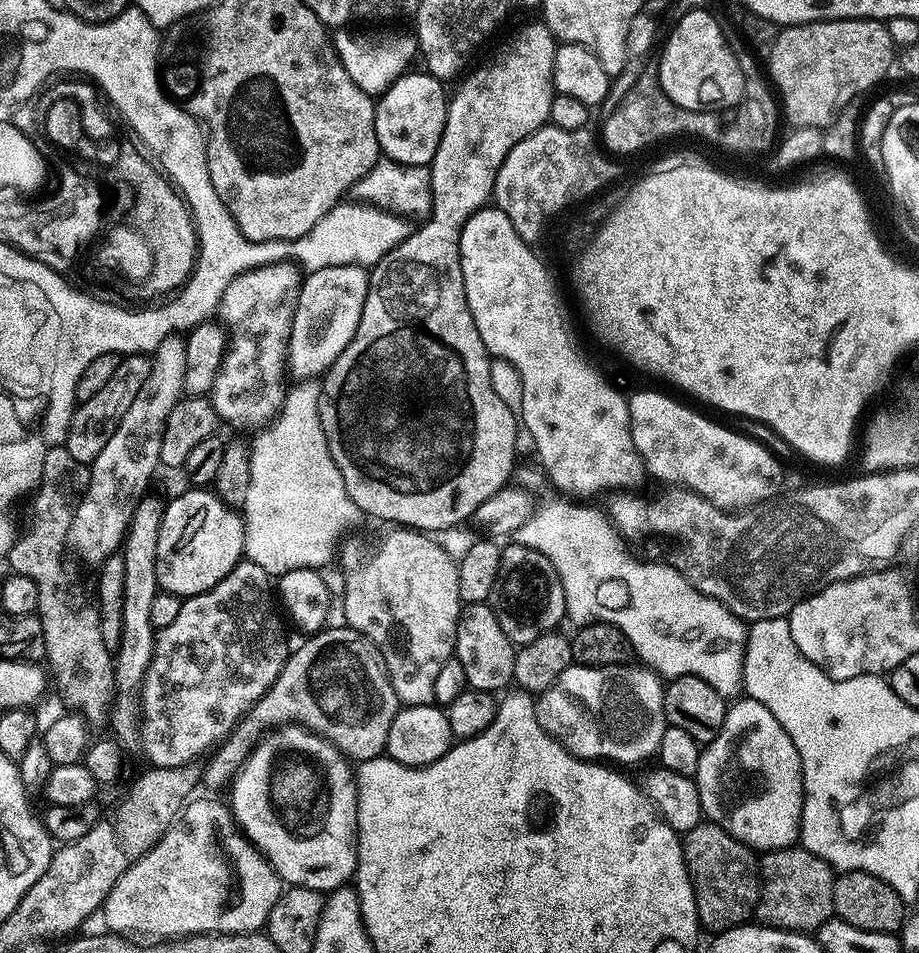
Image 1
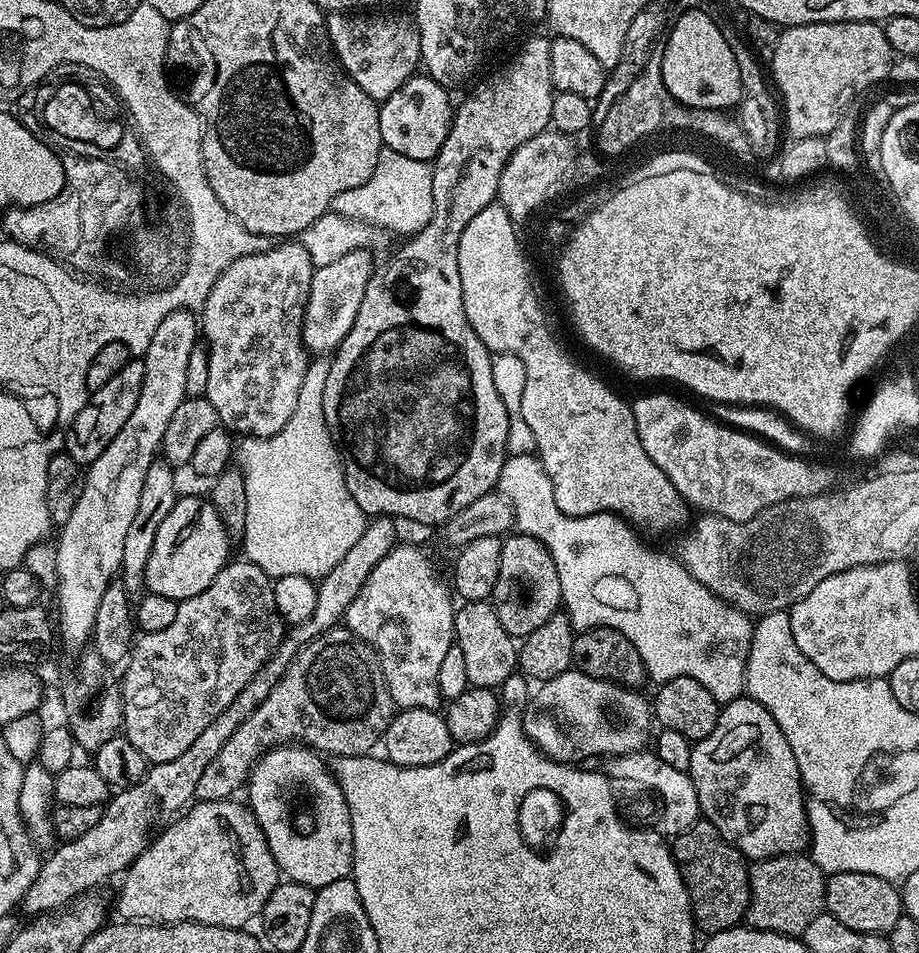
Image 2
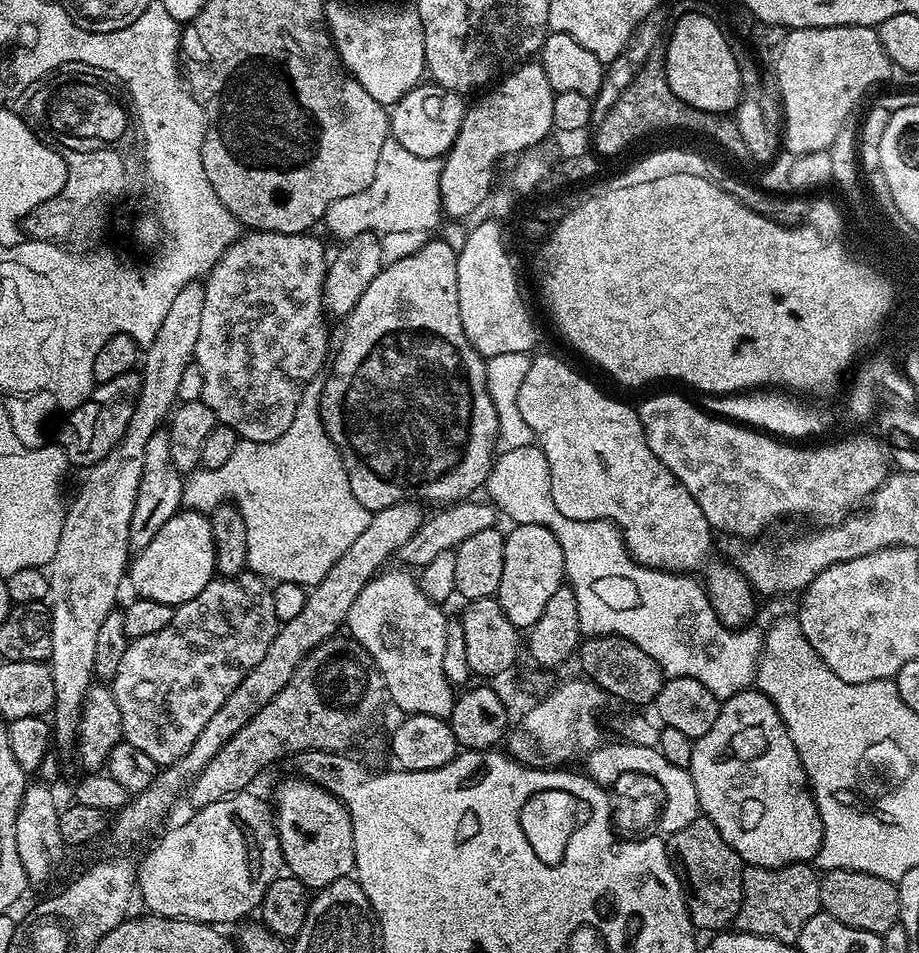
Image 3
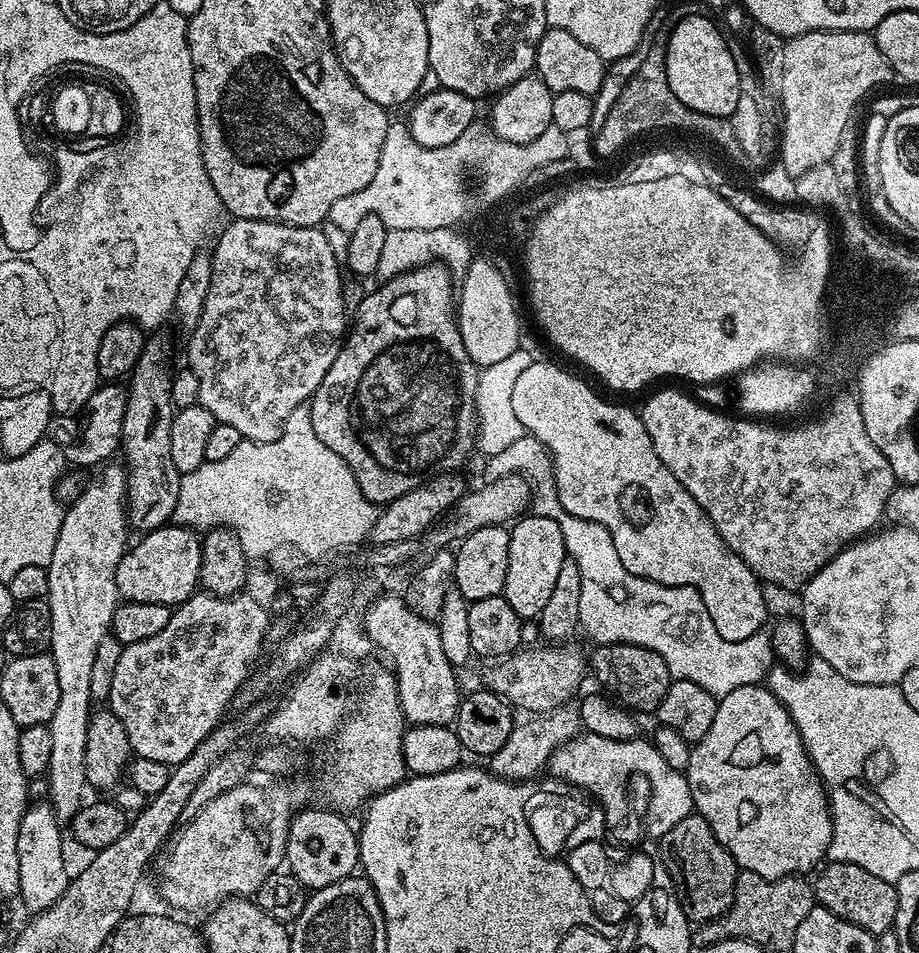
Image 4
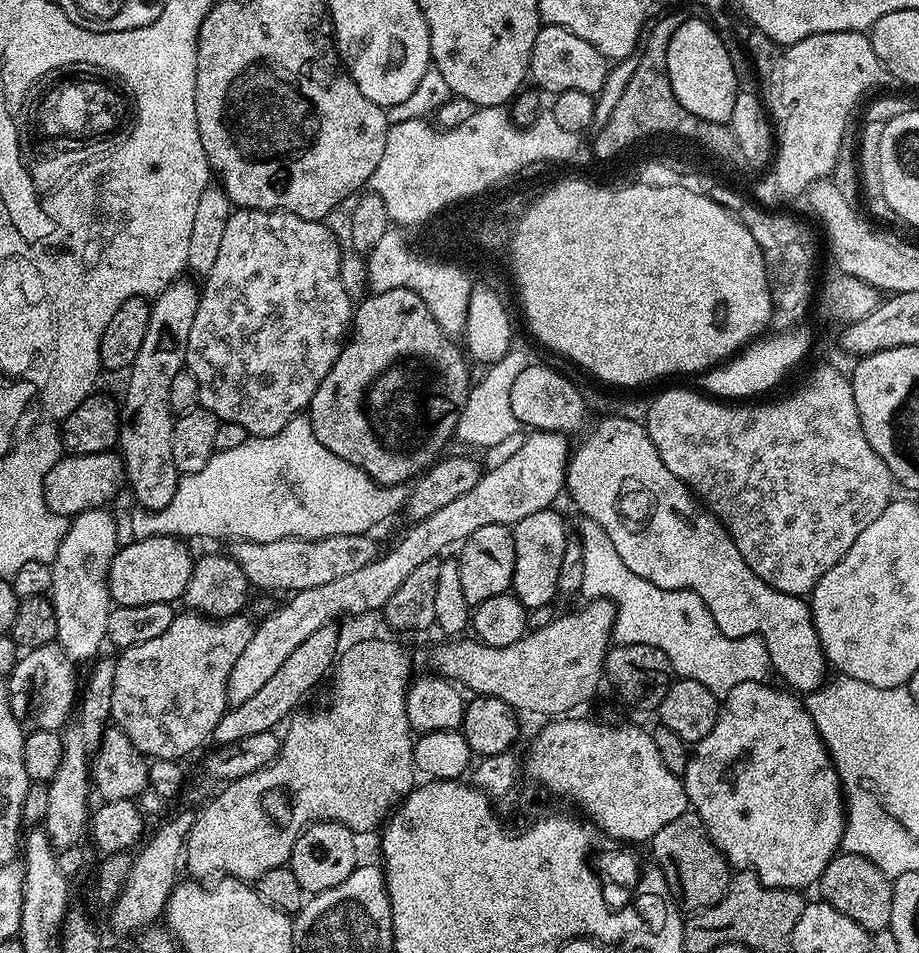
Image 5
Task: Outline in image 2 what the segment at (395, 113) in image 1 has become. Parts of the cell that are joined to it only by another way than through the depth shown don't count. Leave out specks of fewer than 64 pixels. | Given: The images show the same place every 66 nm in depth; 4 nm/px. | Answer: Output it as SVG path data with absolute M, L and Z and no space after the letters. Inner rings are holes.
M414 74L407 80L398 90L394 90L394 94L390 94L390 98L386 98L380 104L380 129L382 130L382 138L384 139L384 147L392 151L397 151L400 155L408 158L424 160L426 154L434 154L442 146L442 142L446 142L446 134L452 125L452 113L454 111L454 100L451 100L449 89L444 85L433 80L427 74Z

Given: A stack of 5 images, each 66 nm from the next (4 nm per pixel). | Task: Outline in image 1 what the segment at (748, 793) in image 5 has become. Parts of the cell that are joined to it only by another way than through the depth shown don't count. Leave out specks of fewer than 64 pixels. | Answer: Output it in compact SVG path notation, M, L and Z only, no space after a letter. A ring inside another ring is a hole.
M740 698L729 707L722 730L718 730L714 739L703 745L694 779L700 795L701 813L747 848L763 854L793 847L799 841L804 805L802 762L798 758L798 750L794 750L790 734L782 730L778 718L774 718L774 714L770 714L762 702Z

